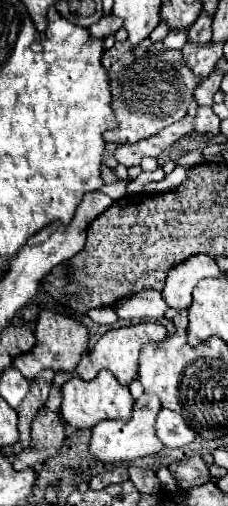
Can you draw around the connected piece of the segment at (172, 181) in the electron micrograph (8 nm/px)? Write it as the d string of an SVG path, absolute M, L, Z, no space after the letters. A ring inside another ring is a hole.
M176 167L172 173L168 173L162 181L158 183L146 183L144 185L144 193L164 193L164 191L172 191L176 189L184 179L186 179L186 171L184 167Z

